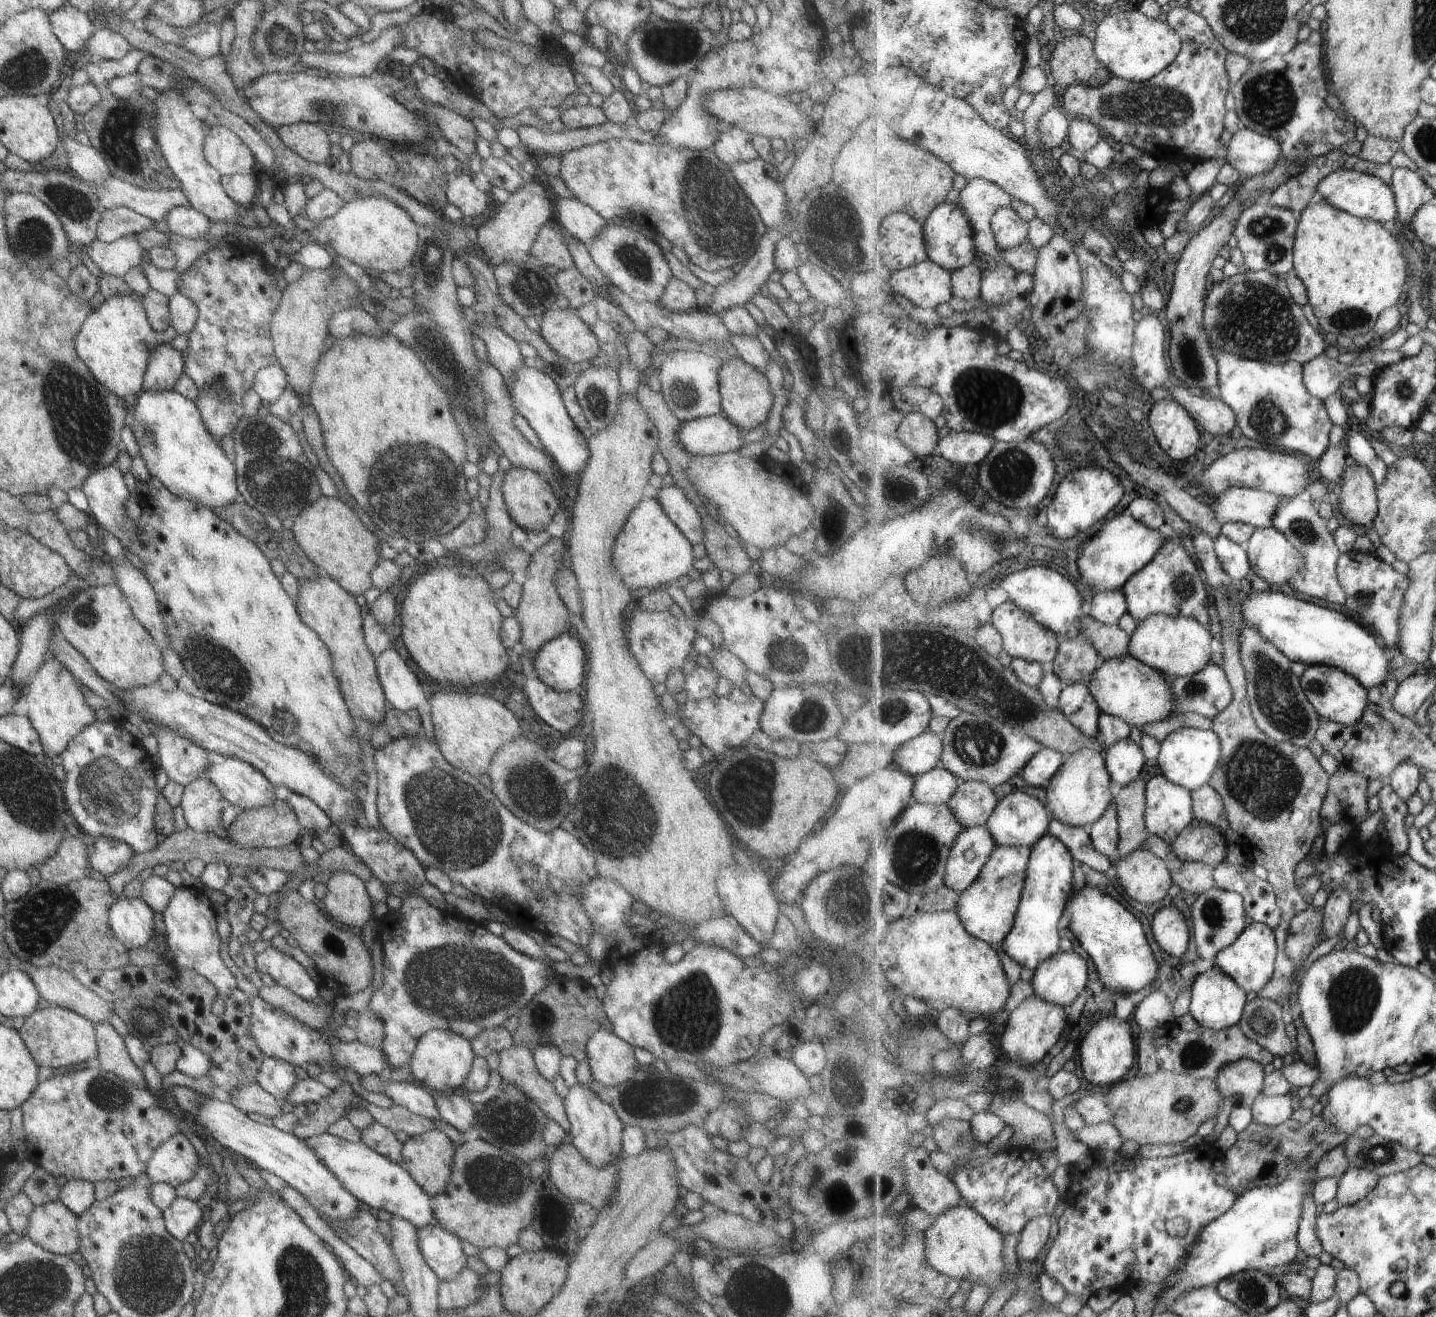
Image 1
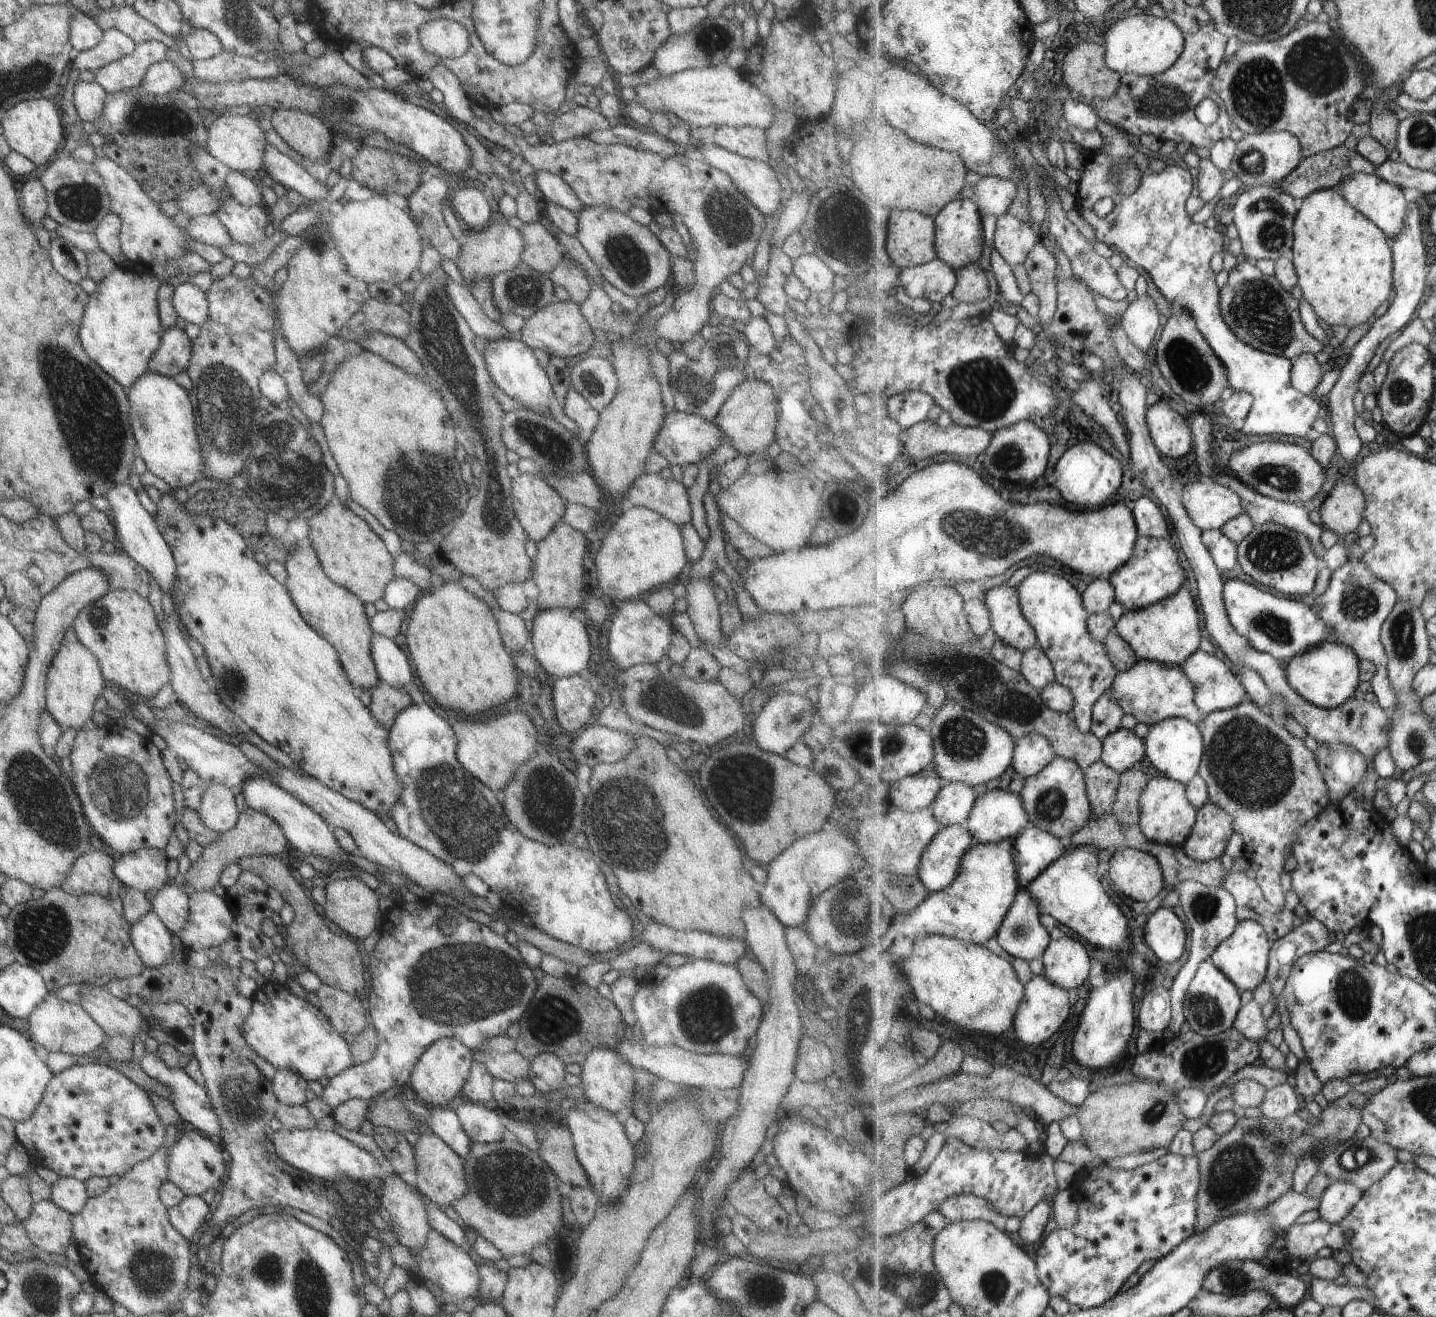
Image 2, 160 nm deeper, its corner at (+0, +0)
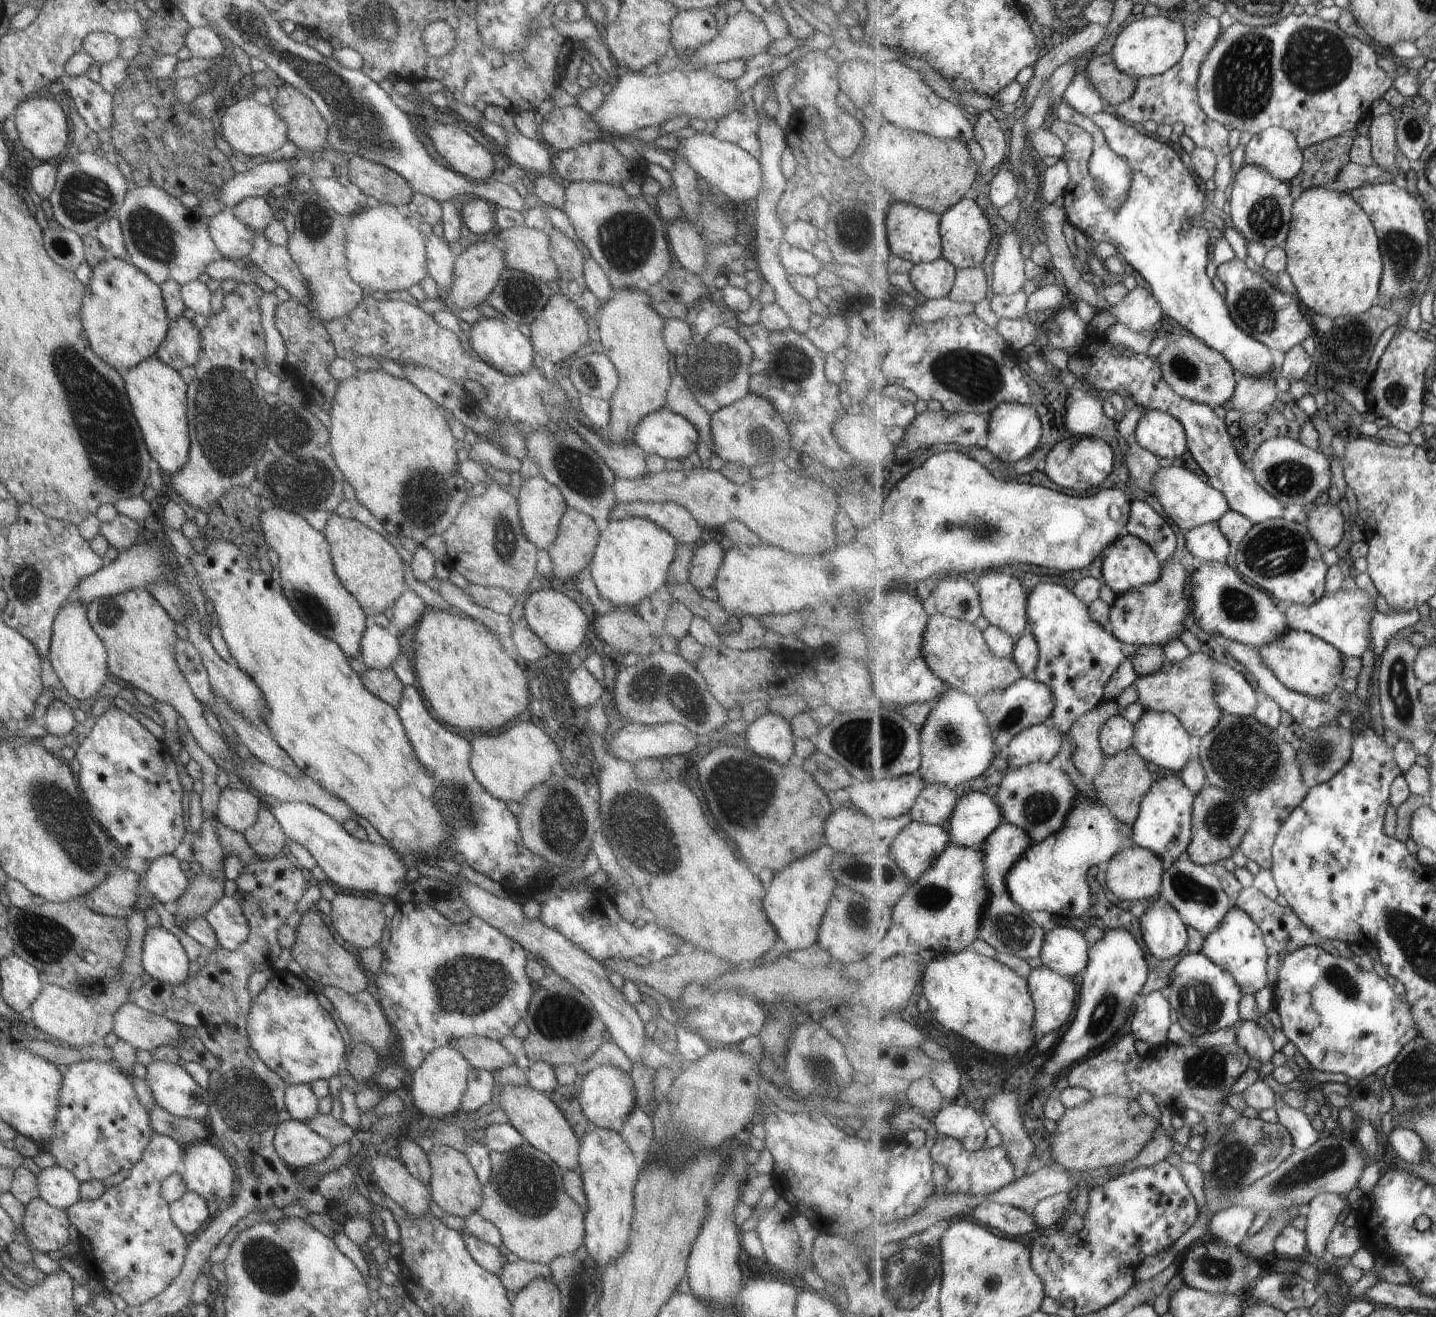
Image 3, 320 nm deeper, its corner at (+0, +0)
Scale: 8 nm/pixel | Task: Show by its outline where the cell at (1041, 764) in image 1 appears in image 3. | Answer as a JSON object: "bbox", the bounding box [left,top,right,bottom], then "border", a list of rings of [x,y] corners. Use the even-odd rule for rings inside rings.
{"bbox":[1007,723,1063,768],"border":[[[1047,723],[1020,732],[1009,744],[1007,762],[1015,768],[1042,762],[1052,763],[1063,748],[1062,734]]]}

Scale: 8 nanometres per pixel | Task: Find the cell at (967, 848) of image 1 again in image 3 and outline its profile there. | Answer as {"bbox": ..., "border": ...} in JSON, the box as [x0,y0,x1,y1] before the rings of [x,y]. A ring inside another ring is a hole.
{"bbox":[891,821,954,882],"border":[[[915,821],[909,830],[901,832],[893,844],[891,857],[909,880],[915,882],[947,850],[954,841],[942,825]]]}

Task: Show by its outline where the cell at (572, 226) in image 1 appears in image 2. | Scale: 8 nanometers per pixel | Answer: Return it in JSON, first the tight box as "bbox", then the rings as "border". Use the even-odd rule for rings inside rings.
{"bbox":[532,171,583,214],"border":[[[535,171],[532,175],[537,185],[537,196],[541,201],[548,201],[557,204],[561,208],[577,214],[583,210],[583,204],[579,202],[577,196],[566,186],[561,178],[549,174],[549,172]]]}

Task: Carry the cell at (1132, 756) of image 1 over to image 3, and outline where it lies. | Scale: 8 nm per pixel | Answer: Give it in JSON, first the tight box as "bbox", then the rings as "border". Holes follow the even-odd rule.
{"bbox":[1100,714,1135,757],"border":[[[1123,714],[1108,718],[1100,732],[1100,743],[1104,753],[1107,757],[1112,757],[1133,747],[1135,733],[1134,724]]]}

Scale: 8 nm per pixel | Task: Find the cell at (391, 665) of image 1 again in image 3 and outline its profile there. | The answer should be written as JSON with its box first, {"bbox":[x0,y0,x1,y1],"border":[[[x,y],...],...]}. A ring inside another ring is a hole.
{"bbox":[359,623,400,668],"border":[[[367,623],[359,642],[359,656],[366,668],[389,668],[400,653],[396,636],[390,630]]]}

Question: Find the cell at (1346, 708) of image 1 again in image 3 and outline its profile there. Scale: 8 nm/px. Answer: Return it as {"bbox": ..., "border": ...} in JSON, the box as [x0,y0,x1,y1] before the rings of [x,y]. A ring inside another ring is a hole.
{"bbox":[1257,629,1345,696],"border":[[[1291,629],[1284,637],[1261,645],[1257,650],[1261,653],[1265,664],[1273,669],[1280,681],[1288,688],[1304,695],[1319,696],[1323,692],[1331,692],[1341,686],[1345,678],[1342,676],[1344,654],[1332,643],[1325,642],[1317,635]]]}

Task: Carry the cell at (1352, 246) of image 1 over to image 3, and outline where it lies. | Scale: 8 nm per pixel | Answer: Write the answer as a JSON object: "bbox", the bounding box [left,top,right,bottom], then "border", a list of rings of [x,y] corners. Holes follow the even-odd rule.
{"bbox":[1283,187,1384,320],"border":[[[1314,187],[1296,194],[1293,206],[1292,229],[1283,246],[1288,255],[1286,272],[1289,274],[1305,310],[1311,309],[1332,320],[1356,317],[1375,307],[1384,281],[1384,252],[1372,219],[1349,193],[1337,188]]]}

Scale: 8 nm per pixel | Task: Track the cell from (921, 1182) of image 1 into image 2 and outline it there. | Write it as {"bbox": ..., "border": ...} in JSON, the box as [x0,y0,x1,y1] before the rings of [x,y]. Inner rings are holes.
{"bbox":[938,1194,1000,1223],"border":[[[951,1194],[951,1198],[941,1202],[938,1212],[951,1223],[961,1220],[995,1222],[1000,1216],[995,1206],[987,1202],[987,1198],[969,1194]]]}

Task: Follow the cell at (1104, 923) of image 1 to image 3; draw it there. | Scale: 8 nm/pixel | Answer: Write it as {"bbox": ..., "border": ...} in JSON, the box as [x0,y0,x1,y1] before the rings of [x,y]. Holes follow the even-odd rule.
{"bbox":[1006,792,1134,924],"border":[[[1079,792],[1079,800],[1076,802],[1076,808],[1068,814],[1064,828],[1046,838],[1043,842],[1036,843],[1031,849],[1025,853],[1023,858],[1013,865],[1008,872],[1006,882],[1006,892],[1011,898],[1023,907],[1023,910],[1035,912],[1035,910],[1044,910],[1049,914],[1057,914],[1057,916],[1069,916],[1075,924],[1081,923],[1086,919],[1085,912],[1093,906],[1091,900],[1091,888],[1087,882],[1087,872],[1093,865],[1108,862],[1121,849],[1134,844],[1132,840],[1134,835],[1133,825],[1119,820],[1111,809],[1103,804],[1099,799],[1093,797],[1081,797]]]}

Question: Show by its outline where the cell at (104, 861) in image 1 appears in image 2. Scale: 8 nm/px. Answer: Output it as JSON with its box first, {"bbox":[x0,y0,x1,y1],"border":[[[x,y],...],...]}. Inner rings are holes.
{"bbox":[111,850,170,893],"border":[[[133,850],[120,854],[117,860],[111,860],[111,874],[122,886],[135,888],[141,893],[147,891],[153,893],[170,882],[165,873],[166,862],[162,850]]]}

